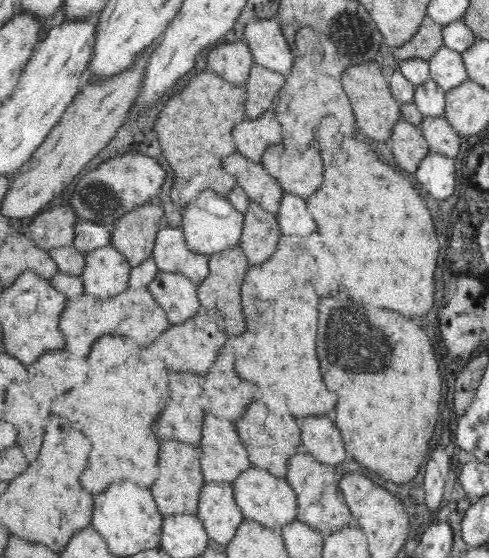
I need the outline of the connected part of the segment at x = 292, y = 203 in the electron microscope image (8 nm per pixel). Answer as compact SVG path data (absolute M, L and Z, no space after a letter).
M286 191L281 199L276 215L281 234L311 234L313 226L317 224L307 210L306 201L303 201L300 195Z

